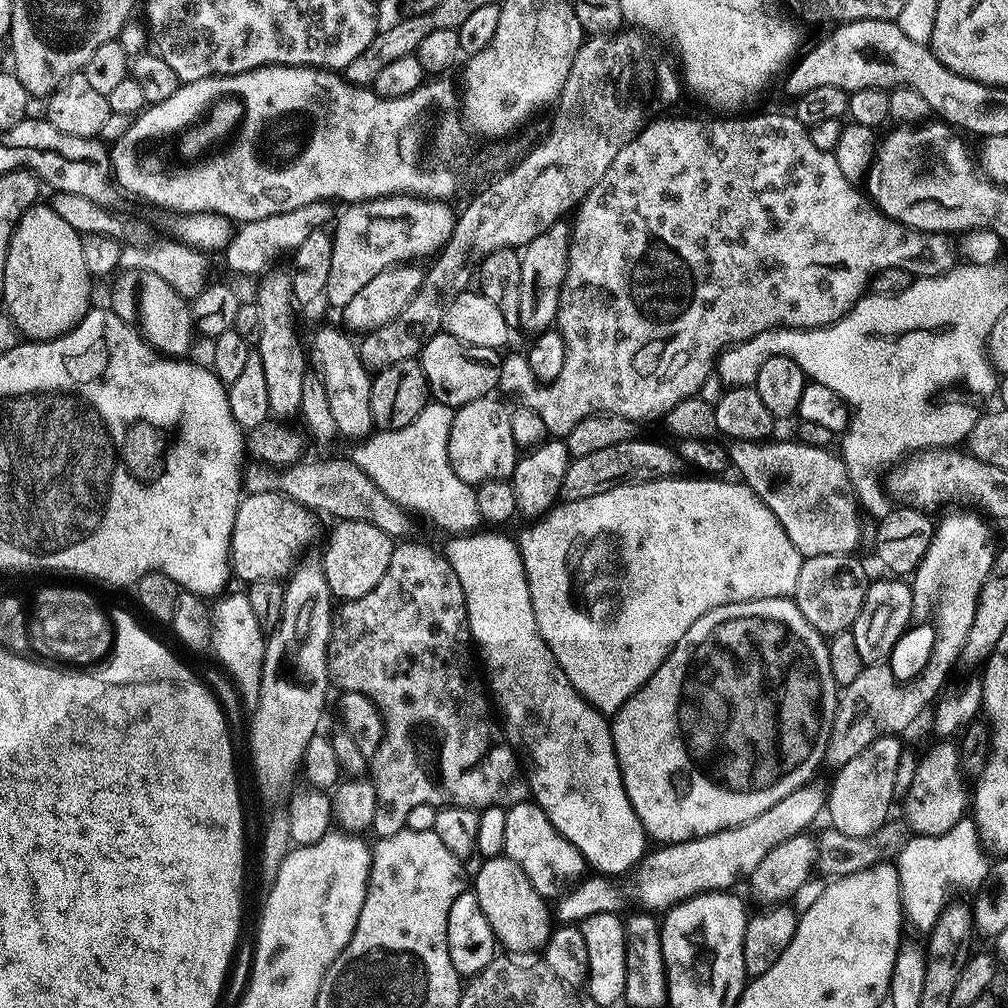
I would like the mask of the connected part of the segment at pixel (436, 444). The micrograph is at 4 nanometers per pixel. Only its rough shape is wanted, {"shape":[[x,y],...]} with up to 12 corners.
{"shape":[[451,403],[350,460],[396,505],[468,534],[477,489],[448,460]]}

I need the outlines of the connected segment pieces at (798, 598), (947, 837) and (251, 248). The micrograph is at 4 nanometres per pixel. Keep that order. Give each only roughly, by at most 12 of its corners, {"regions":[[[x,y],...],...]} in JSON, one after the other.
{"regions":[[[855,555],[810,556],[794,593],[804,624],[849,631],[870,575]],[[975,823],[913,835],[896,858],[901,900],[928,876],[978,890],[990,871]],[[319,198],[298,210],[245,221],[224,255],[259,275],[268,258],[295,251],[335,219]]]}

